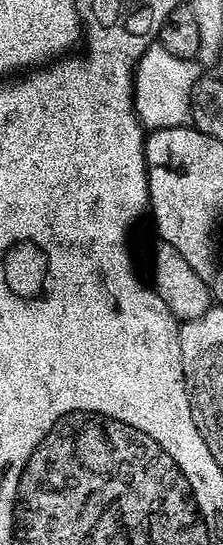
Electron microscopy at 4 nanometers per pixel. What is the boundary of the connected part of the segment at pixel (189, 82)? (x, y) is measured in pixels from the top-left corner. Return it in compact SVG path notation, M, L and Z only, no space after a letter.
M154 43L142 54L142 58L136 63L136 74L132 78L132 104L136 108L136 116L145 129L173 128L174 126L185 126L191 121L191 91L202 77L202 68L196 60L177 58L170 54L166 46Z

